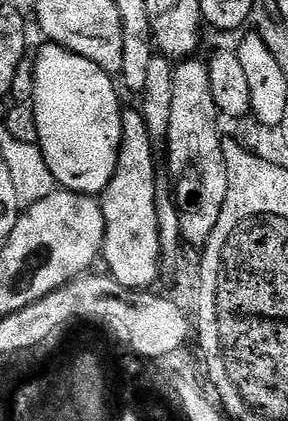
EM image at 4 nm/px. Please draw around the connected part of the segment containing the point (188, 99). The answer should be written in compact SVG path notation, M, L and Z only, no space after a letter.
M193 56L181 61L173 69L174 100L170 107L170 128L166 139L168 146L168 170L172 173L171 189L174 191L176 211L180 221L180 236L196 248L208 243L214 224L226 204L228 173L224 163L222 144L225 139L220 135L220 126L214 92L210 92L210 76L207 61Z

